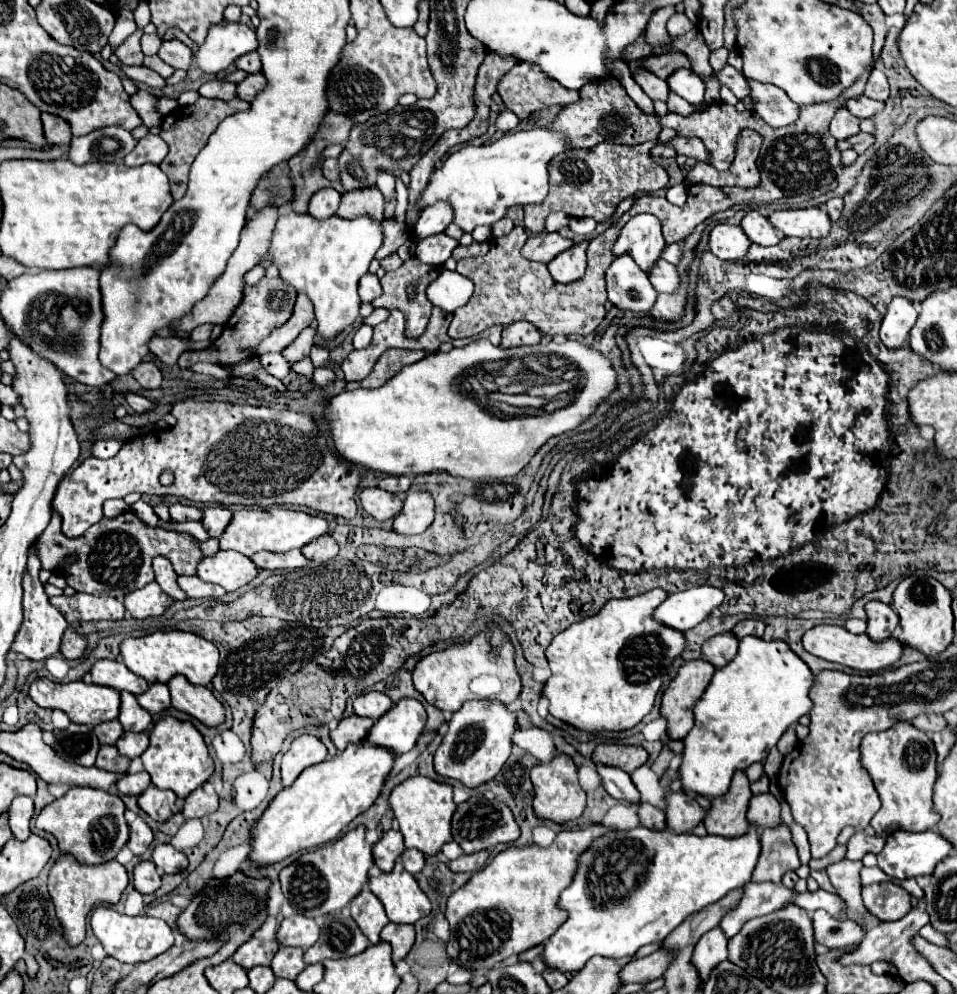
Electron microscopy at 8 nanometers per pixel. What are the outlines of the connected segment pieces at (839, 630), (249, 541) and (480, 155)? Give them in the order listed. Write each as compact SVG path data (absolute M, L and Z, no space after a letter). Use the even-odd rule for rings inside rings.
M814 626L804 634L802 646L804 650L808 650L810 654L822 660L838 662L842 666L848 666L860 672L878 672L878 670L890 668L902 656L902 650L904 650L904 646L894 638L888 638L884 642L872 642L866 634L852 634L842 626Z
M286 506L270 508L270 510L238 510L234 512L232 522L224 530L224 534L218 538L222 550L236 550L240 554L252 556L260 550L270 552L288 552L292 548L302 548L306 542L314 542L320 536L330 534L328 522L322 516L312 516L300 510L290 510Z
M530 128L524 132L508 132L500 140L484 146L464 146L444 160L430 176L422 192L420 206L446 200L454 208L454 224L464 232L472 232L480 224L498 222L510 206L542 202L548 194L548 162L570 150L568 136L548 128Z

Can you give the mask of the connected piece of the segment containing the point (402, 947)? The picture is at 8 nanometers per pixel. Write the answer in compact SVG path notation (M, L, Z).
M386 924L380 934L380 942L388 942L392 946L392 962L406 958L414 944L414 926L410 924Z

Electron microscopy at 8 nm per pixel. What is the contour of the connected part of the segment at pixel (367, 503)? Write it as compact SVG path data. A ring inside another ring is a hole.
M366 488L360 492L360 504L362 508L376 520L390 520L394 518L404 502L398 494L384 492L382 488Z

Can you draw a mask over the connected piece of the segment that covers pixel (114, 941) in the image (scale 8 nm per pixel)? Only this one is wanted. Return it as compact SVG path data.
M98 906L90 918L90 926L94 936L102 942L104 950L108 956L126 962L126 964L140 964L148 962L154 956L166 952L174 944L174 932L172 928L160 920L160 918L150 918L150 916L126 916L118 914L116 910L108 906Z

